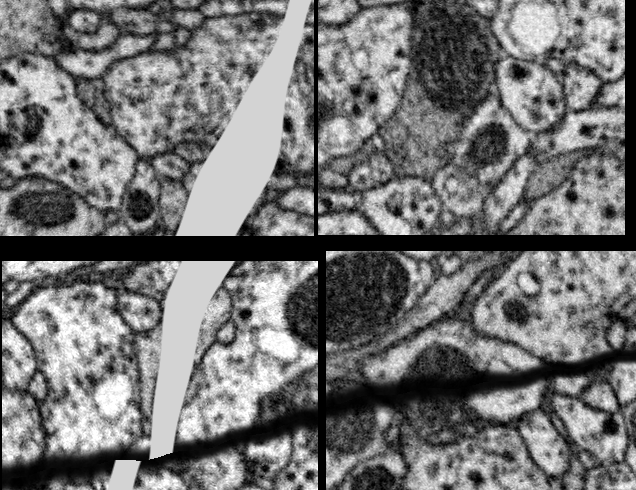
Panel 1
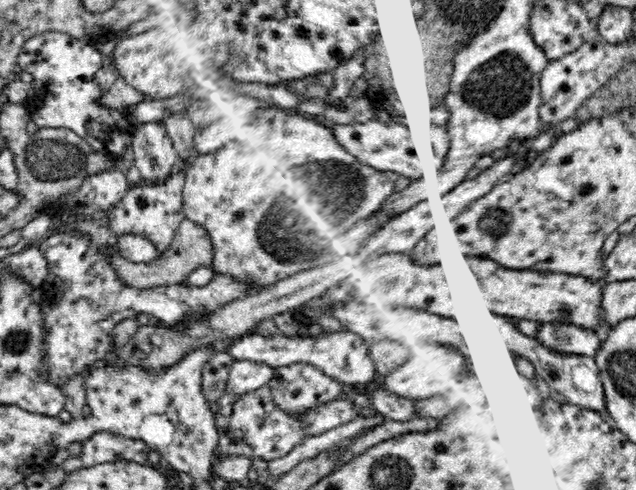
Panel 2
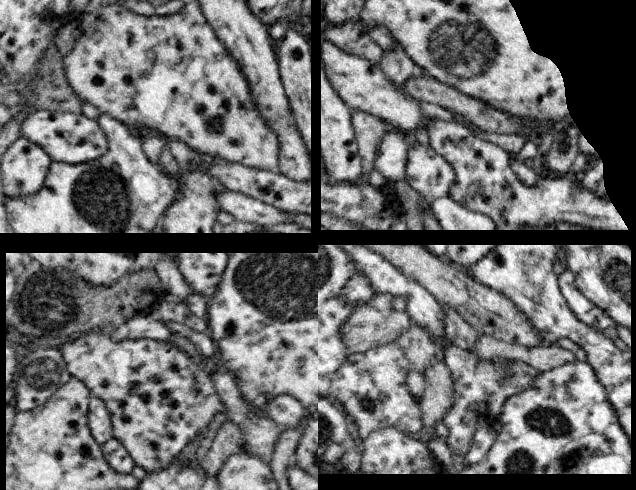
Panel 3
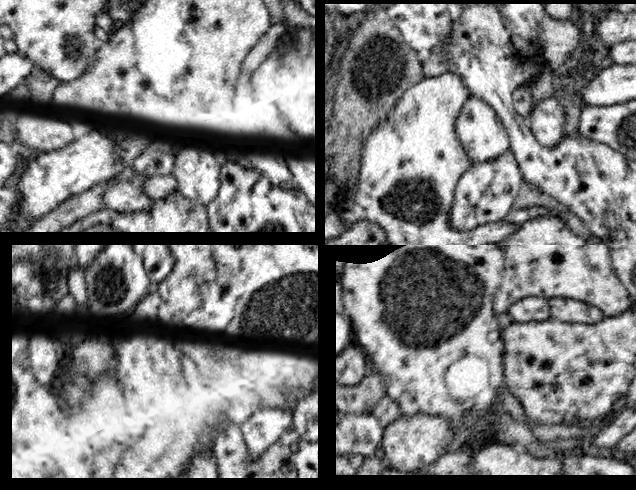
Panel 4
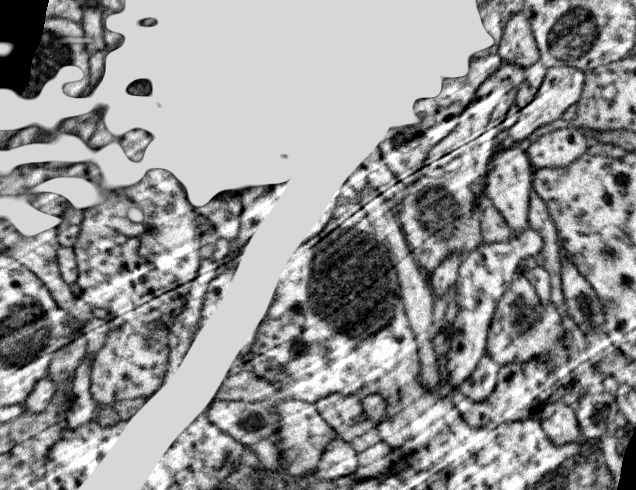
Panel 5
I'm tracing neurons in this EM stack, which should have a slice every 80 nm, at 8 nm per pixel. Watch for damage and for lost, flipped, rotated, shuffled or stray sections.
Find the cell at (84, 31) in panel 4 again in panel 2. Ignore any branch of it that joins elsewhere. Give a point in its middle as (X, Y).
(389, 146)

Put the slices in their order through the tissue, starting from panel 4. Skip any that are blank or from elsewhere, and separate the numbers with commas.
4, 3, 2, 5, 1

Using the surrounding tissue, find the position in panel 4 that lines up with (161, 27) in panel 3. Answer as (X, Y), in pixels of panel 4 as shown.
(221, 71)

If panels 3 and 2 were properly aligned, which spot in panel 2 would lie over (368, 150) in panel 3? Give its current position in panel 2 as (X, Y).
(359, 345)

